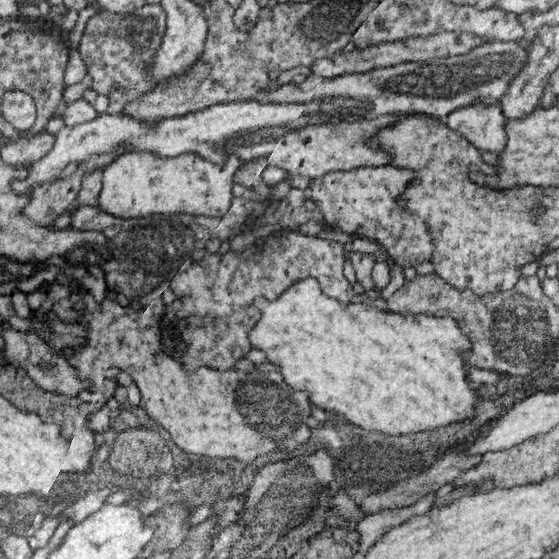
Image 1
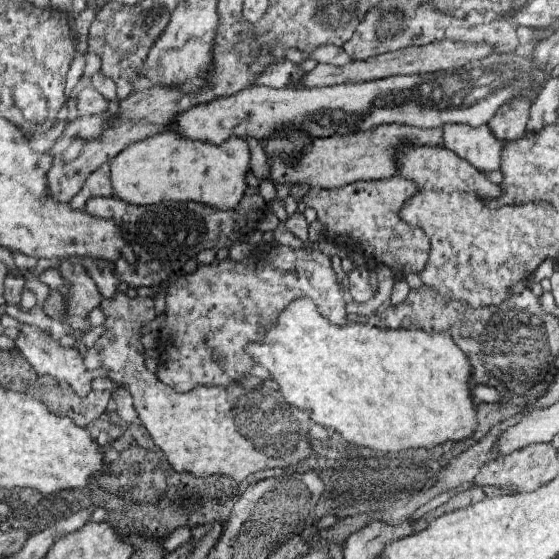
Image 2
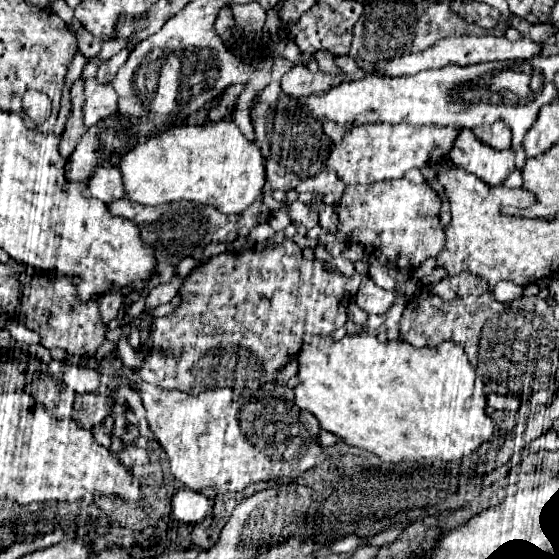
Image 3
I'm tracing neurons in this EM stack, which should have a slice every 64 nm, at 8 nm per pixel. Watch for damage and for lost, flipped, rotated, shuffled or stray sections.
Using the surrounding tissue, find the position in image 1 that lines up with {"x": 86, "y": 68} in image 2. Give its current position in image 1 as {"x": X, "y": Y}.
{"x": 78, "y": 80}

